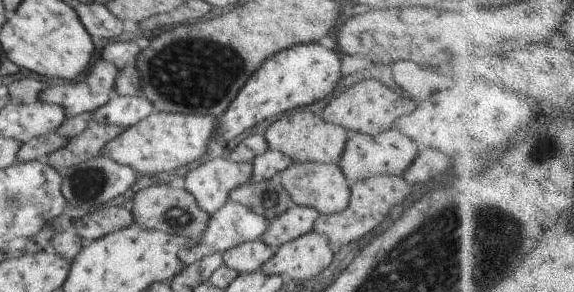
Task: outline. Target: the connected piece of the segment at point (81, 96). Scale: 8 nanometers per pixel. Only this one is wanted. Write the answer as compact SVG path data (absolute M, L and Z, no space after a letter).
M99 59L90 65L82 80L48 85L40 94L39 100L48 104L60 105L68 117L92 113L104 106L115 92L115 80L119 74L117 66Z

